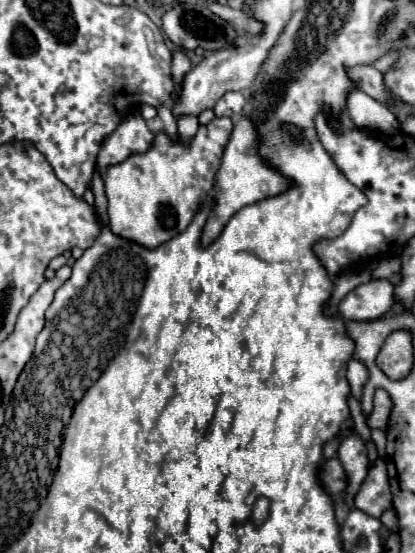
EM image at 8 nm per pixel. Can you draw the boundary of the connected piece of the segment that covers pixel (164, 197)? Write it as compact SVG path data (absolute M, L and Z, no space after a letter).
M214 118L206 126L200 126L190 144L172 142L164 132L158 132L146 154L132 154L122 164L110 166L104 184L112 232L148 250L154 250L184 232L196 210L212 192L214 174L220 166L222 150L232 126L230 118Z

